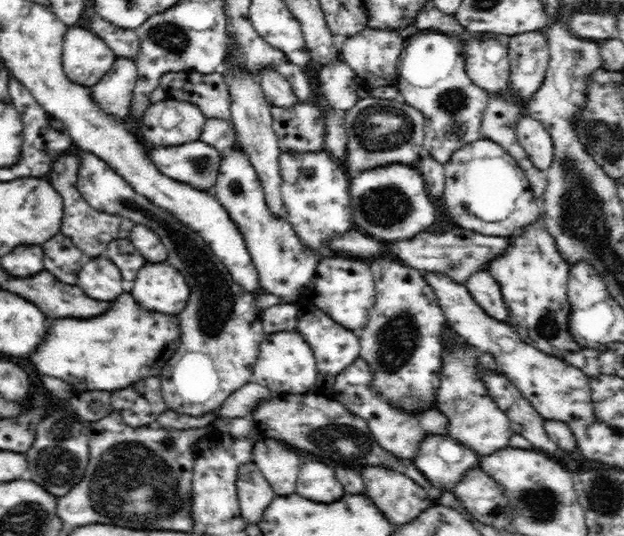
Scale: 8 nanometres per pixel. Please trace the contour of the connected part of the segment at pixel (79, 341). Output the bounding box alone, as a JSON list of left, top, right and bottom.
[31,288,182,392]

